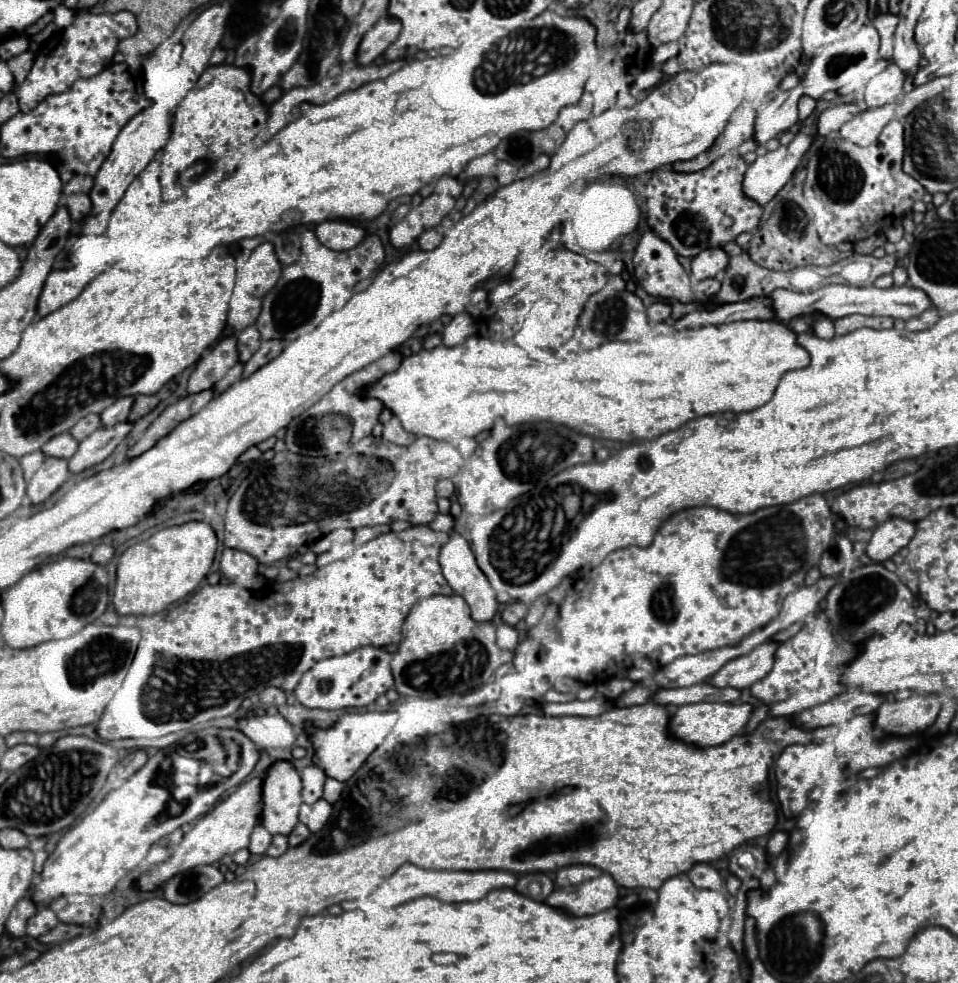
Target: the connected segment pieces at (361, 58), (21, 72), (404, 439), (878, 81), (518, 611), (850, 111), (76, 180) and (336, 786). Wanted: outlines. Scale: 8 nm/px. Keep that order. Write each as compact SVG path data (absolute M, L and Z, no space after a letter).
M381 17L379 23L375 23L375 27L371 27L371 31L367 31L367 35L361 39L355 61L359 65L371 65L377 61L377 57L381 57L385 53L385 49L397 39L401 27L399 23L395 23L395 19L387 19Z
M25 51L25 53L17 55L17 57L11 57L7 61L7 65L9 65L9 69L11 69L13 77L15 77L15 85L21 85L25 81L25 77L29 75L31 67L33 67L33 53Z
M391 417L391 419L383 425L383 439L385 439L385 441L391 441L391 443L395 443L395 445L409 445L409 443L413 441L413 435L407 433L407 431L403 431L401 423L399 423L395 417Z
M889 65L881 75L871 79L865 91L867 107L883 107L895 101L903 93L903 85L905 85L905 73L897 65Z
M517 601L517 603L509 603L509 605L503 607L503 611L501 611L501 619L503 619L503 623L507 623L507 625L515 625L519 619L525 617L525 613L527 613L525 605Z
M831 105L819 115L819 135L827 135L829 131L837 131L847 119L859 113L857 105Z
M75 175L69 183L63 185L63 193L71 195L71 193L89 193L93 187L93 177L89 175Z
M327 779L323 799L325 799L327 803L335 803L335 801L339 799L339 795L341 795L341 783L335 781L335 779Z

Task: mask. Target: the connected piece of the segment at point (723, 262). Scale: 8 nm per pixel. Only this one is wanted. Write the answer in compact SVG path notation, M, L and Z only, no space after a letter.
M721 247L711 251L701 251L695 259L691 259L691 277L701 281L707 277L715 277L727 267L727 253Z

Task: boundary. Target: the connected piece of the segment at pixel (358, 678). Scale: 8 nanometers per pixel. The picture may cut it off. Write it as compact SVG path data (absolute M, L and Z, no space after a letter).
M361 647L341 657L329 657L303 675L295 689L295 697L309 709L345 709L345 707L367 707L379 695L385 695L393 687L391 675L391 653L383 647Z

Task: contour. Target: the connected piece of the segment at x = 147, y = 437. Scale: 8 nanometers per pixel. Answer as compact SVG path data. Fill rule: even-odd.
M207 389L203 393L197 395L187 395L185 399L179 399L177 403L169 405L151 425L149 429L143 433L143 437L127 451L127 459L135 459L141 453L149 451L151 447L155 447L163 437L167 437L179 423L187 421L189 417L193 417L199 409L203 409L209 401L213 399L213 391Z

